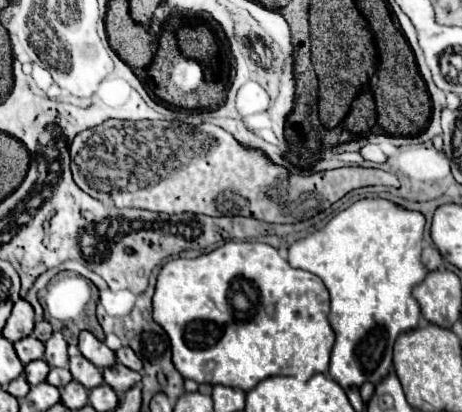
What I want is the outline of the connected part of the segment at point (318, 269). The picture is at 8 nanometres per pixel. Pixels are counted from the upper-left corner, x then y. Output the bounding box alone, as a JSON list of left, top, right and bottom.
[289,199,427,389]

